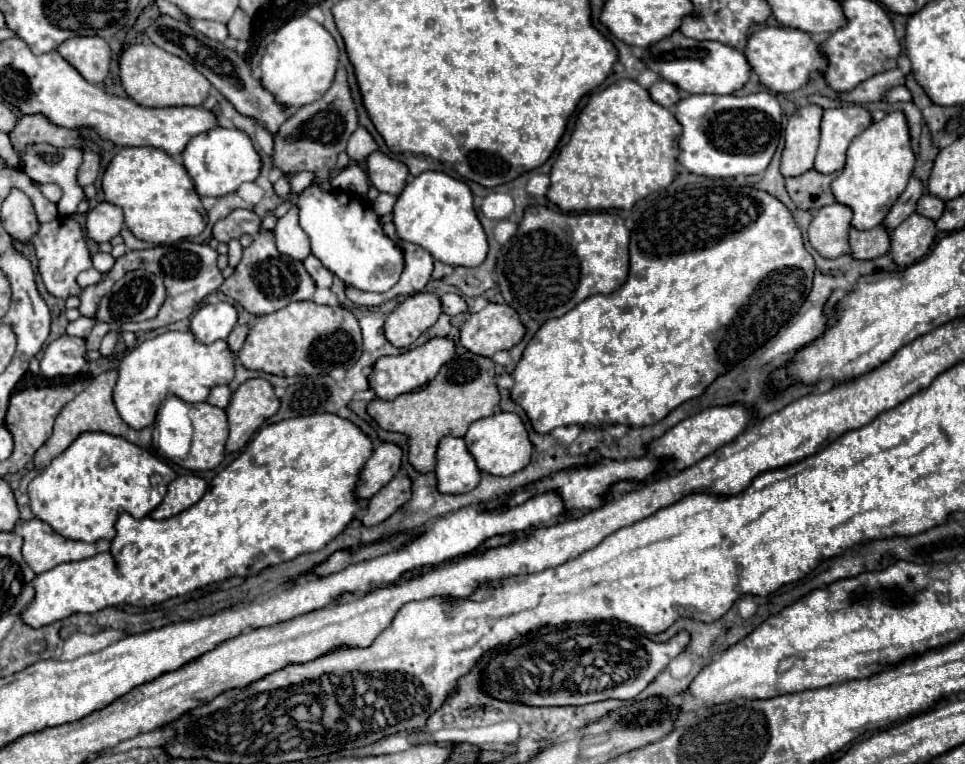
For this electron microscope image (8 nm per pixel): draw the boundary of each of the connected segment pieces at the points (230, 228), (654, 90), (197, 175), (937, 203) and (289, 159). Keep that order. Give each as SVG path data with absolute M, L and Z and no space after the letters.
M234 210L230 212L226 218L218 220L214 230L212 230L212 236L218 240L218 242L230 242L234 238L240 238L242 234L258 234L260 232L260 218L250 212L250 210Z
M666 80L654 84L654 86L650 88L650 96L654 98L654 102L658 102L658 104L662 104L664 108L670 108L670 110L672 110L672 104L676 104L676 100L682 100L682 94L680 94L680 90L676 88L676 84L666 82Z
M214 128L204 134L198 134L190 140L186 150L182 152L184 168L188 170L190 178L196 184L196 190L200 196L226 196L238 190L242 182L254 182L260 176L262 160L260 154L254 150L252 140L242 130L226 130L226 128Z
M926 194L924 198L920 198L918 202L918 214L926 216L926 218L932 218L932 220L938 220L942 214L944 214L944 202L932 194Z
M338 68L332 88L320 100L302 106L298 112L290 116L288 122L282 124L280 132L274 138L276 166L280 166L284 172L290 172L290 174L312 170L318 176L316 182L324 190L332 190L328 176L336 168L336 156L342 150L346 150L346 142L356 128L358 128L358 112L350 92L348 72L346 68Z

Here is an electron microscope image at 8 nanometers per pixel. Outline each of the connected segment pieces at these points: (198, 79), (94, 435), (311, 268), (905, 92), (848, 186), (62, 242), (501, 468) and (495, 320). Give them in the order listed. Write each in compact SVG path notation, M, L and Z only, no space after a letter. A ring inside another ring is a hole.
M132 44L124 48L120 60L120 80L128 96L140 106L200 106L204 104L210 82L186 60L164 52L156 44Z
M84 432L80 434L70 448L66 448L60 456L52 460L50 466L46 466L28 486L30 496L30 508L36 518L50 524L58 534L70 540L82 540L82 542L96 542L96 540L112 540L114 538L114 526L122 512L128 512L134 518L148 516L164 498L166 486L176 478L176 472L156 456L152 456L148 450L106 432ZM158 474L162 482L158 486L152 486L150 476Z
M310 254L310 256L304 260L304 268L310 272L310 276L314 278L316 286L320 286L320 288L330 288L330 286L332 286L334 274L332 274L328 268L324 268L324 264L320 264L320 260L316 260L316 256Z
M896 86L886 94L886 100L888 102L910 102L912 94L910 94L910 90L906 86Z
M900 110L886 114L880 122L874 122L852 140L846 152L846 166L842 174L832 182L832 192L836 196L836 202L846 204L854 210L854 228L868 230L884 222L892 204L904 192L914 172L914 162L916 156L910 148L908 122L904 112Z
M58 216L56 220L52 220L48 224L40 224L40 230L32 236L32 244L36 248L38 270L40 270L46 290L58 298L78 296L82 292L82 288L78 286L76 276L82 270L88 270L92 266L90 252L88 252L86 238L82 234L80 224L72 216Z
M498 412L492 416L486 416L478 422L474 422L466 436L464 436L468 450L474 454L476 464L482 472L494 474L494 476L510 476L530 462L530 456L534 452L534 446L528 438L528 430L522 422L522 418L514 412Z
M488 304L484 310L470 314L460 330L460 342L474 354L480 356L494 356L498 350L510 350L516 346L526 334L526 326L520 320L518 312L508 304Z

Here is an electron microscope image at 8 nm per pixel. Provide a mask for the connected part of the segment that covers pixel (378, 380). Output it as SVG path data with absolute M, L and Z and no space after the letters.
M430 338L426 344L414 348L414 350L408 350L404 354L398 354L398 356L382 356L376 364L374 364L374 370L370 374L370 388L376 392L378 398L382 400L392 400L404 392L414 392L416 388L424 386L426 382L430 382L438 370L452 360L456 352L456 346L454 346L454 340L450 338Z

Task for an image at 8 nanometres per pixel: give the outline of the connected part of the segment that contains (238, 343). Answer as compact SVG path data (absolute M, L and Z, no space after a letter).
M234 326L234 330L230 332L230 336L228 336L228 346L230 346L230 350L232 352L238 352L240 348L242 348L242 344L244 344L244 340L248 338L248 330L250 330L250 326Z

